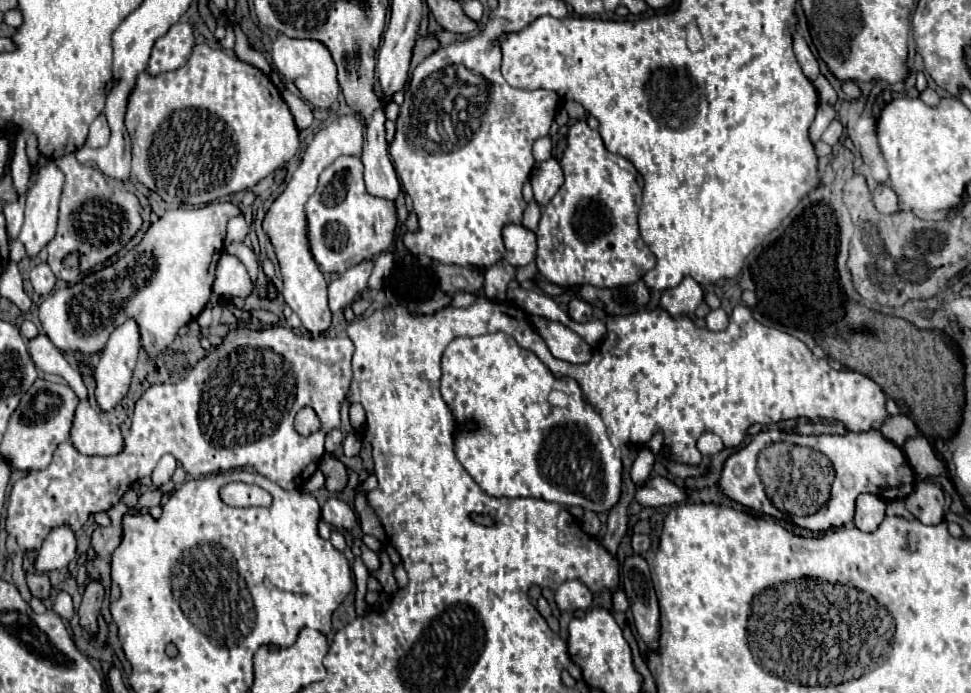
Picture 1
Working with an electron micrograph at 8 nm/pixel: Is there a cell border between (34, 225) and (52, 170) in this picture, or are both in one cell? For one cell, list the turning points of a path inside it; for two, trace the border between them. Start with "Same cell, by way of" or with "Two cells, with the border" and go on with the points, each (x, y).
Same cell, by way of (43, 198)

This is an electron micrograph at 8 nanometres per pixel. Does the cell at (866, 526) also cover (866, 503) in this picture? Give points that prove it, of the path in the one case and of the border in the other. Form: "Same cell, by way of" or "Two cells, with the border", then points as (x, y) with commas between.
Same cell, by way of (870, 515)

